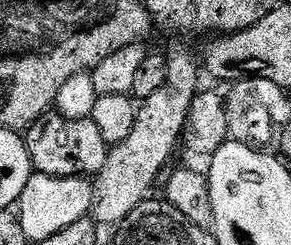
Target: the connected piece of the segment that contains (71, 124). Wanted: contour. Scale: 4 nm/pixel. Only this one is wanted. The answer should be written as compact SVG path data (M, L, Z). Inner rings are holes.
M51 111L41 117L35 125L25 130L24 140L30 153L30 164L37 172L49 177L93 178L104 167L108 146L100 135L100 129L89 117L75 121L63 119Z

